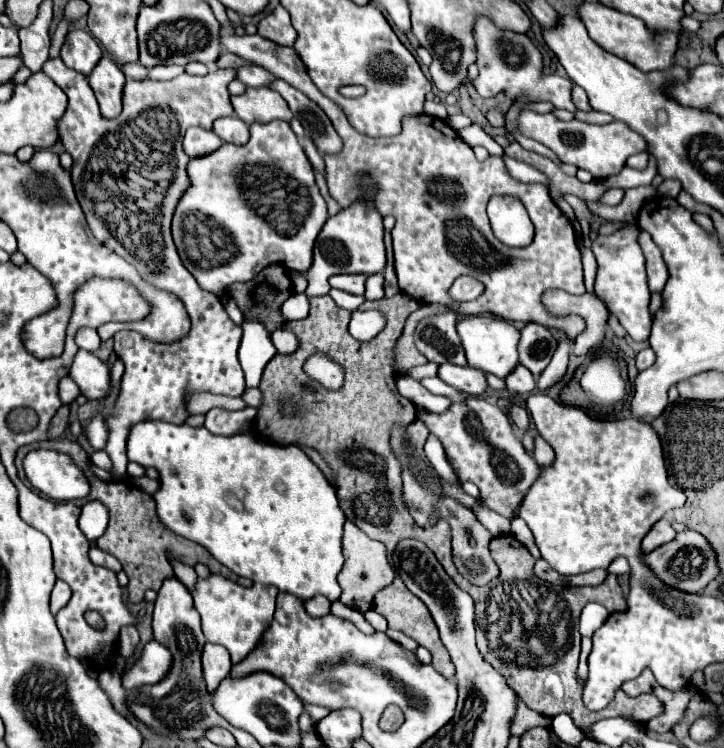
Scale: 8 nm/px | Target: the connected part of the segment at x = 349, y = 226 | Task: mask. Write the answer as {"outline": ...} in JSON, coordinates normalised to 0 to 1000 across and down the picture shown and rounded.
{"outline":[[[497,267],[483,278],[475,278],[464,289],[456,289],[436,318],[431,356],[425,358],[425,385],[423,390],[403,393],[390,409],[392,428],[414,428],[427,420],[427,398],[453,393],[453,372],[461,366],[522,366],[530,364],[533,334],[530,334],[530,302],[528,289],[514,278],[508,267]]]}

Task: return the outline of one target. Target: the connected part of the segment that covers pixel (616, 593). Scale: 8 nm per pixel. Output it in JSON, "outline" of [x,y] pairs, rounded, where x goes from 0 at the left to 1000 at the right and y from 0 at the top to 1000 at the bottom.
{"outline":[[[707,714],[682,719],[677,730],[682,730],[682,741],[688,741],[691,770],[669,783],[669,807],[660,807],[663,818],[657,813],[657,864],[663,872],[674,872],[671,885],[699,906],[702,917],[729,947],[760,960],[782,952],[804,979],[812,979],[815,971],[831,960],[865,957],[892,968],[898,960],[914,955],[914,940],[902,928],[870,933],[862,925],[851,925],[845,944],[829,952],[807,947],[804,914],[796,909],[801,877],[798,824],[812,805],[831,805],[840,818],[865,816],[865,799],[851,770],[840,767],[829,783],[765,783],[738,767],[738,743]]]}

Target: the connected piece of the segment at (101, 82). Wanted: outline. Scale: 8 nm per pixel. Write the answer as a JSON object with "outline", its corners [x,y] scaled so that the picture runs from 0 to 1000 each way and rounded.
{"outline":[[[141,75],[141,80],[133,86],[127,99],[122,102],[122,110],[124,110],[124,118],[130,120],[130,126],[135,131],[141,155],[149,160],[166,155],[171,99],[163,91],[163,86],[155,78]]]}

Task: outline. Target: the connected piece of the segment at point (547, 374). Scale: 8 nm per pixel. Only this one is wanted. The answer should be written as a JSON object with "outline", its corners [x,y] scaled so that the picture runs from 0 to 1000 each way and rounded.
{"outline":[[[779,452],[771,457],[771,465],[760,481],[760,487],[754,489],[754,495],[746,500],[743,505],[743,521],[754,521],[762,513],[768,513],[779,500],[782,500],[782,489],[785,489],[785,476],[787,476],[787,452]]]}

